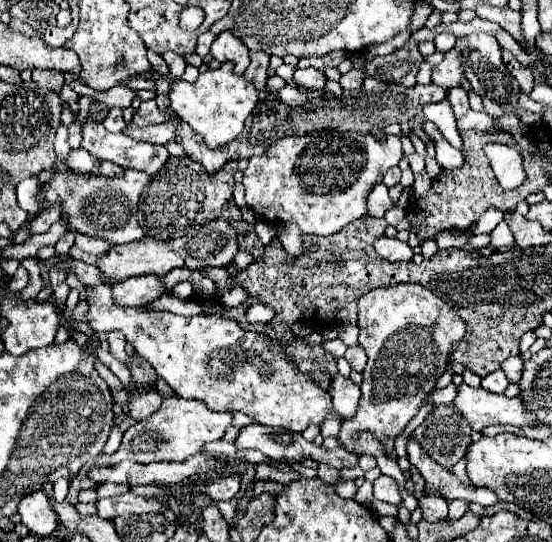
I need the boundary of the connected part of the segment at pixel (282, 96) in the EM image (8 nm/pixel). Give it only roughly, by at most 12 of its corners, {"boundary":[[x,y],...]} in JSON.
{"boundary":[[365,77],[341,97],[275,91],[295,135],[403,123],[445,99],[429,83],[403,87]]}

